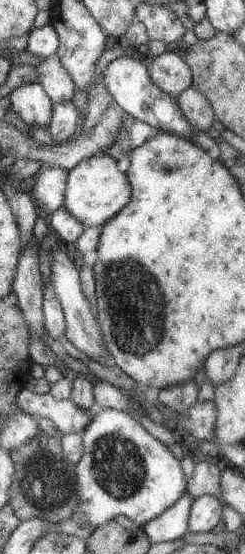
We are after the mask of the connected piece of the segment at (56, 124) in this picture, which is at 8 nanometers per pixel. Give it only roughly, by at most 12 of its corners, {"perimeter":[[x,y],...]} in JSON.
{"perimeter":[[74,103],[53,104],[47,128],[56,143],[81,130]]}

